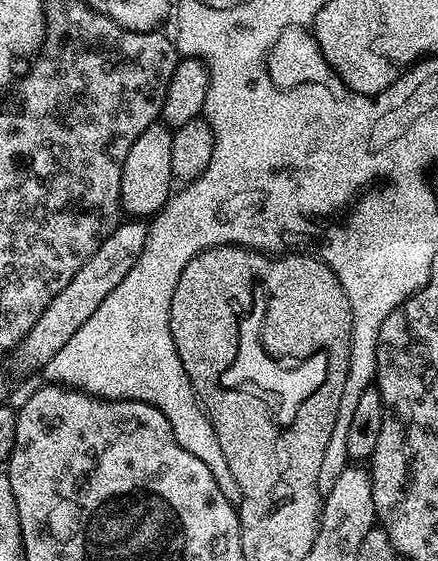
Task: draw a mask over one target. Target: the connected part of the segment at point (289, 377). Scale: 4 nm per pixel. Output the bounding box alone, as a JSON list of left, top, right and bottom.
[223,314,331,417]

